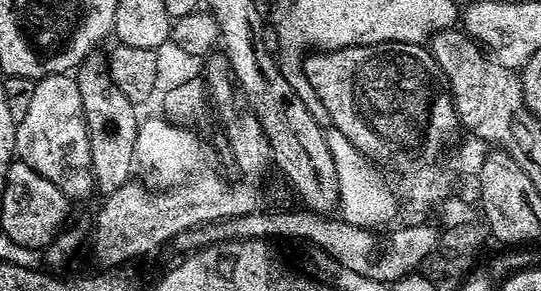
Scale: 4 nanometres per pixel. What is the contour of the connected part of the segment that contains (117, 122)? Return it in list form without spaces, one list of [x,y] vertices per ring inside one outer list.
[[[93,53],[85,59],[76,69],[75,79],[91,142],[94,185],[100,195],[106,196],[130,181],[129,172],[135,166],[138,130],[141,125],[140,119],[137,120],[137,106],[111,82],[108,63],[102,53]]]

